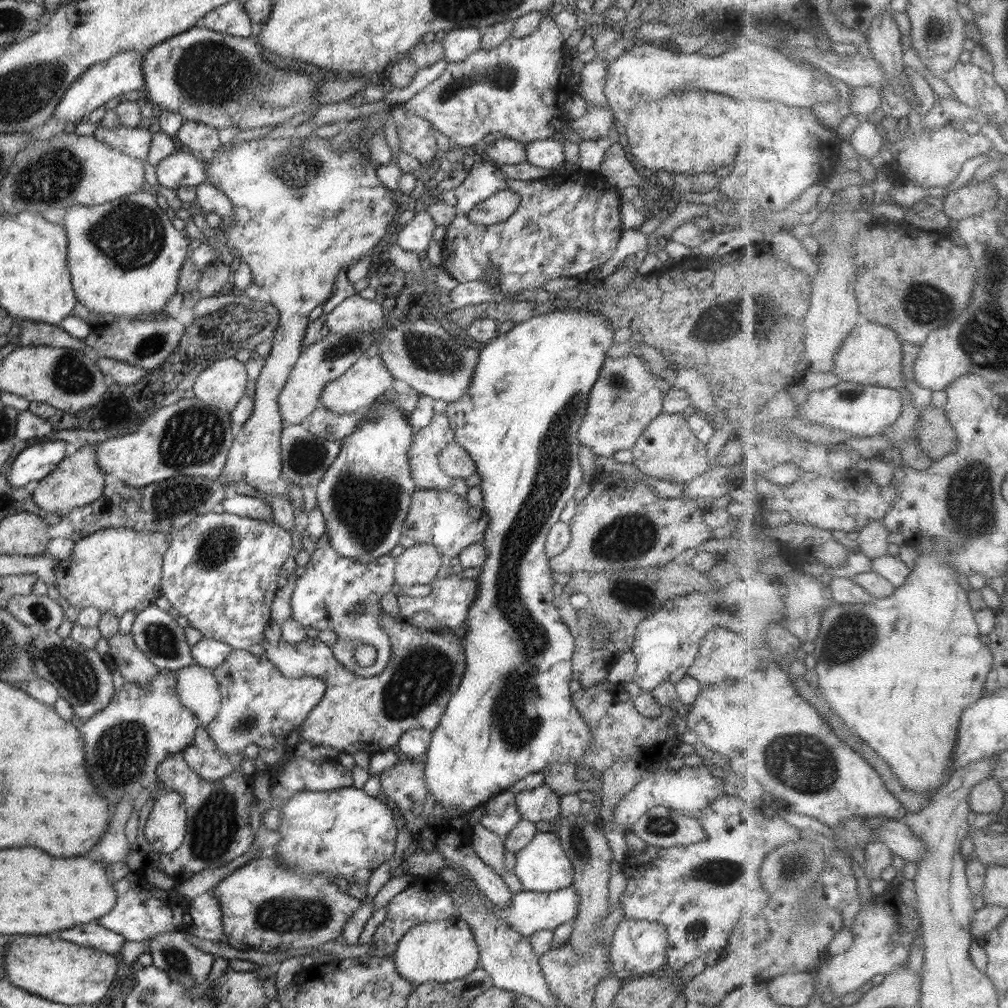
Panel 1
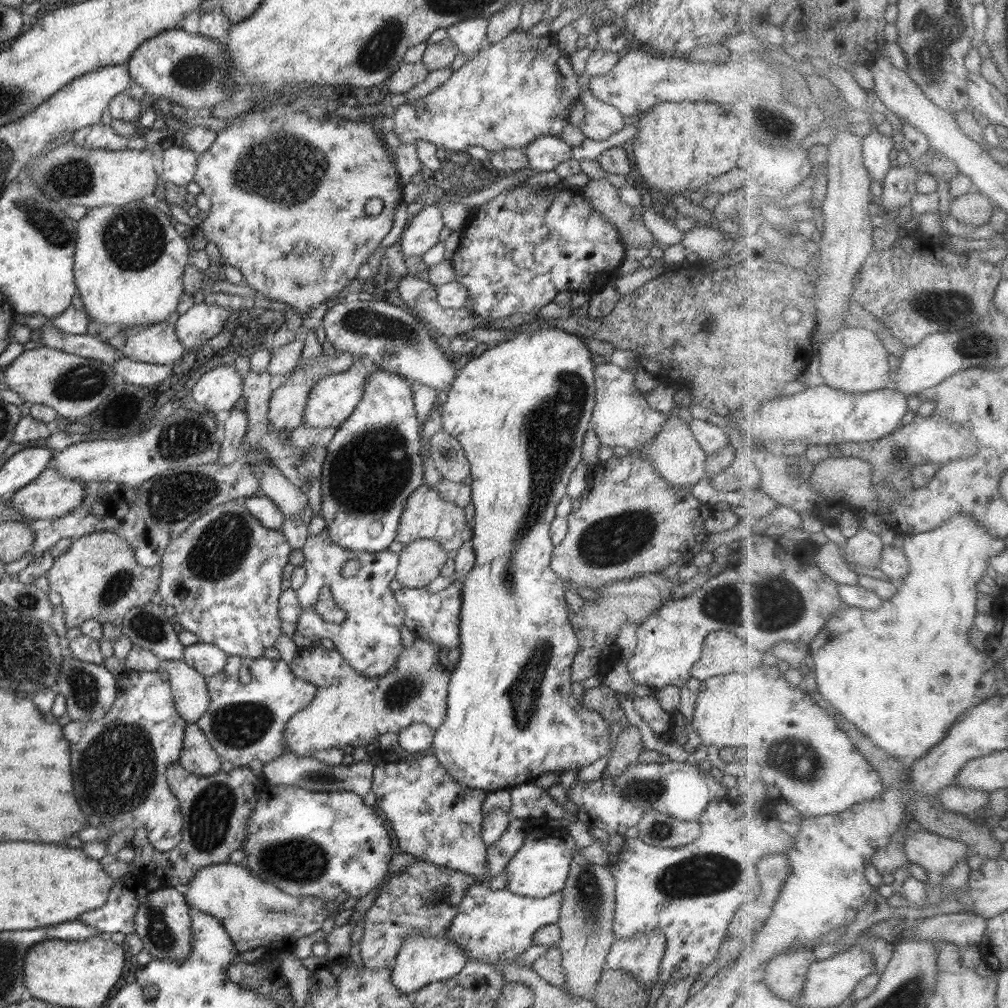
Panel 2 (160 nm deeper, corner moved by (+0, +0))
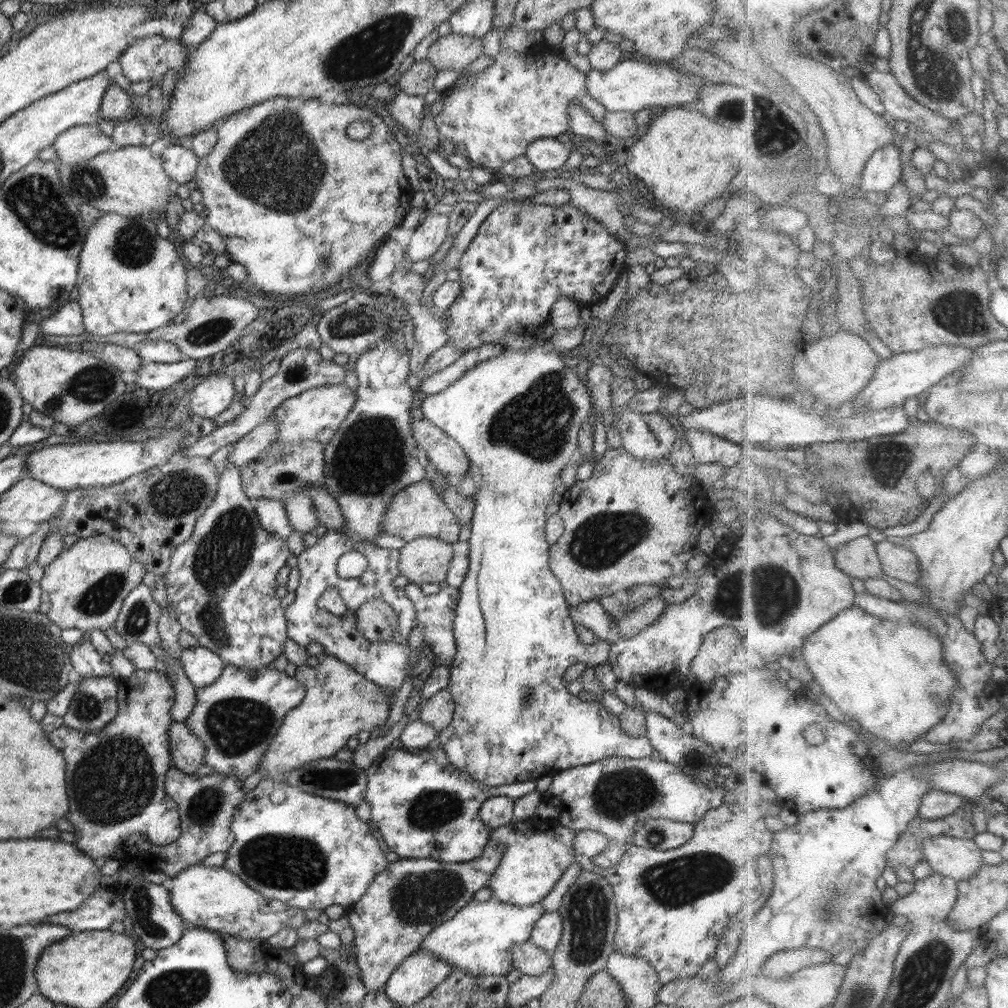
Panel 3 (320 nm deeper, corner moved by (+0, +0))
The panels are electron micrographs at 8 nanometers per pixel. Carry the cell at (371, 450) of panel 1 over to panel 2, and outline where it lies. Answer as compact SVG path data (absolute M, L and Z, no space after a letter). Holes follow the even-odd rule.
M382 367L364 382L364 395L360 404L325 447L328 454L321 472L321 517L326 522L329 537L343 549L380 552L395 541L400 516L407 498L416 488L425 484L424 465L420 458L421 424L416 418L413 390L410 382L398 374L390 374Z

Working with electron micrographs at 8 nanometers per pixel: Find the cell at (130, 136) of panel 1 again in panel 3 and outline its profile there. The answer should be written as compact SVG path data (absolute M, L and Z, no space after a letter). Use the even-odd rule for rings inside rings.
M78 125L65 130L51 144L55 148L56 161L63 164L80 164L94 158L97 154L102 154L113 148L113 142L107 135L100 131L97 125Z

